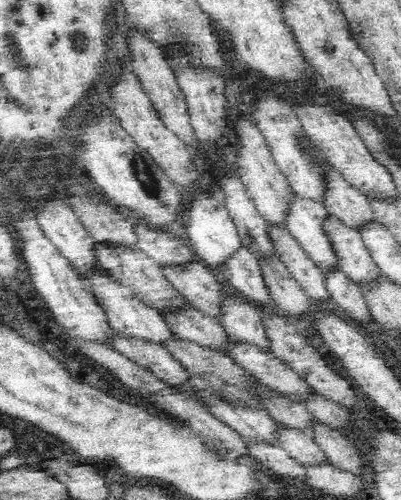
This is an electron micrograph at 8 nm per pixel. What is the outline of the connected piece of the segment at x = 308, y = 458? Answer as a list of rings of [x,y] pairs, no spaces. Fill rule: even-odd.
[[[280,427],[280,441],[289,456],[305,468],[315,467],[315,469],[320,469],[321,467],[332,466],[323,449],[309,435]]]

